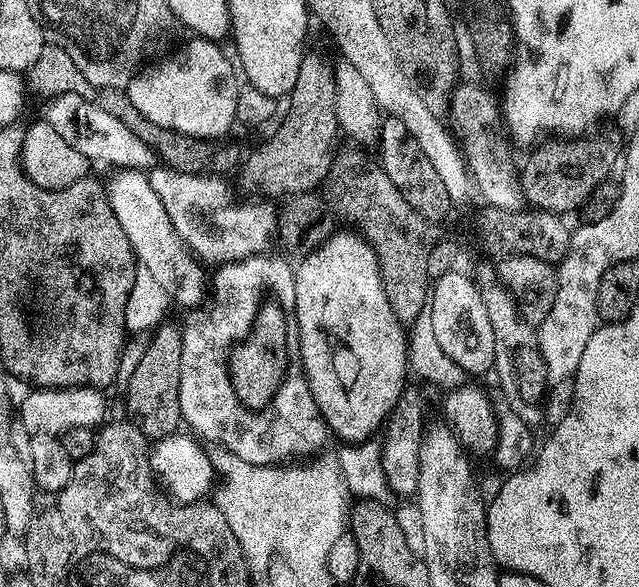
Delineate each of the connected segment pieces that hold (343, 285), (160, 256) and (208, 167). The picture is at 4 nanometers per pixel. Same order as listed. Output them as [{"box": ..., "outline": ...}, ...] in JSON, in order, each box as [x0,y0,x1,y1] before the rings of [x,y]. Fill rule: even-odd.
[{"box":[294,231,410,442],"outline":[[[333,231],[328,239],[324,240],[313,252],[299,261],[300,266],[295,269],[296,285],[294,286],[294,298],[296,299],[296,321],[300,339],[300,360],[304,363],[304,376],[310,382],[310,390],[314,394],[314,402],[318,402],[318,410],[324,416],[333,437],[341,436],[344,442],[367,441],[375,437],[376,431],[381,431],[382,425],[388,420],[395,410],[400,397],[406,392],[404,379],[410,376],[407,360],[408,338],[405,325],[400,323],[398,314],[394,314],[394,306],[390,306],[390,298],[386,296],[380,262],[376,257],[376,251],[359,231],[352,232]]]},{"box":[106,168,184,278],"outline":[[[122,168],[112,172],[113,176],[106,181],[108,201],[118,218],[118,226],[126,230],[126,238],[130,238],[132,253],[136,255],[139,265],[144,266],[152,276],[162,278],[162,264],[170,264],[172,256],[176,256],[178,246],[184,246],[179,234],[173,230],[170,218],[166,214],[166,206],[162,206],[162,198],[154,194],[154,186],[150,186],[147,175],[134,168]]]},{"box":[98,88,240,176],"outline":[[[105,88],[99,93],[98,103],[114,118],[118,118],[118,122],[122,122],[122,126],[126,126],[126,130],[130,130],[130,134],[140,138],[148,148],[152,149],[155,159],[163,167],[172,168],[176,172],[194,174],[195,176],[224,174],[224,171],[231,166],[232,160],[236,160],[240,156],[240,152],[236,148],[219,148],[216,145],[219,143],[212,140],[201,140],[199,136],[187,136],[150,122],[150,118],[146,118],[146,114],[138,114],[134,102],[130,102],[127,91],[118,88]]]}]

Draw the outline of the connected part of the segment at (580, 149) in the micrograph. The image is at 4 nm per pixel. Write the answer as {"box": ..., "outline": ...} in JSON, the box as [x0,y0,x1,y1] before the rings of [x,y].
{"box":[520,141,618,215],"outline":[[[586,141],[557,143],[560,145],[551,150],[540,150],[522,164],[520,187],[529,207],[541,212],[567,215],[580,207],[609,176],[615,162],[616,165],[618,162],[615,148],[606,142]]]}

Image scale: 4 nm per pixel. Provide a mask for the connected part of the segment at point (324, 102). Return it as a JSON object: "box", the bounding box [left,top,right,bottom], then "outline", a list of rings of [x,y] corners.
{"box":[244,55,342,198],"outline":[[[304,55],[302,66],[298,66],[298,82],[294,82],[288,102],[288,113],[276,133],[249,154],[244,166],[245,178],[268,198],[297,196],[319,189],[319,184],[329,179],[338,155],[336,139],[342,136],[336,117],[336,72],[326,57]]]}

